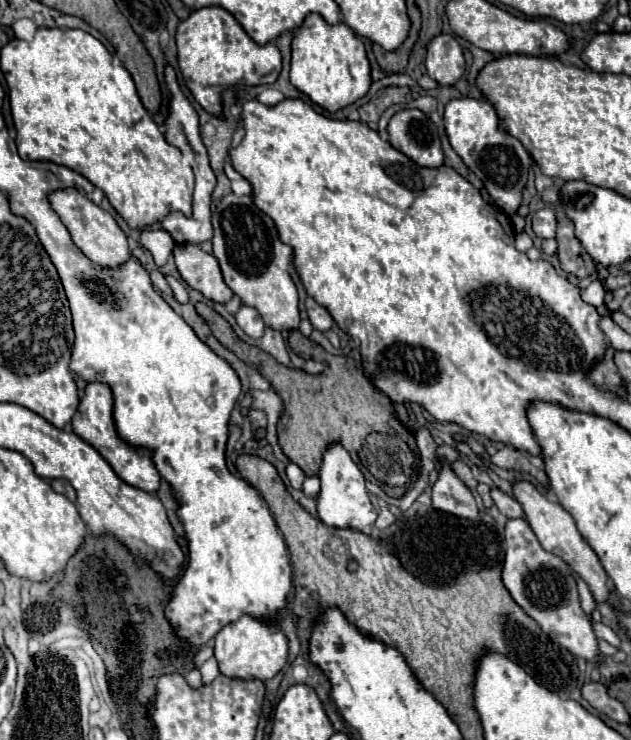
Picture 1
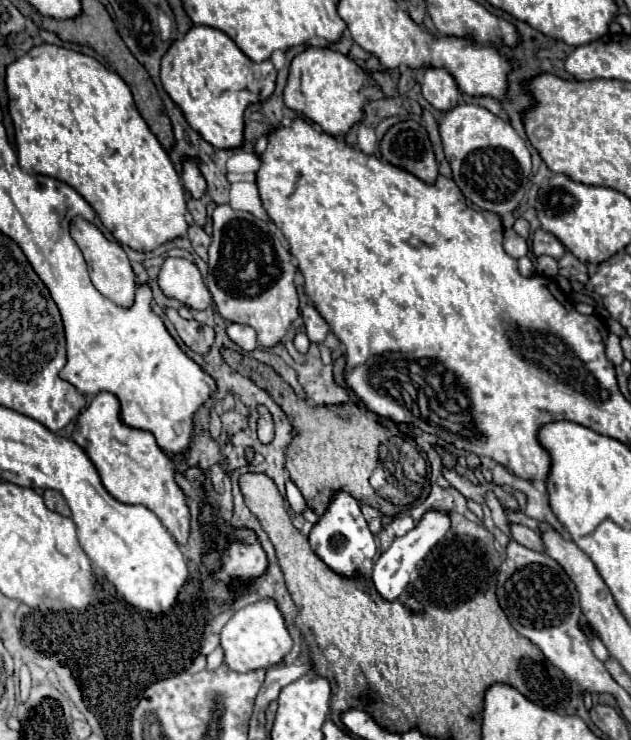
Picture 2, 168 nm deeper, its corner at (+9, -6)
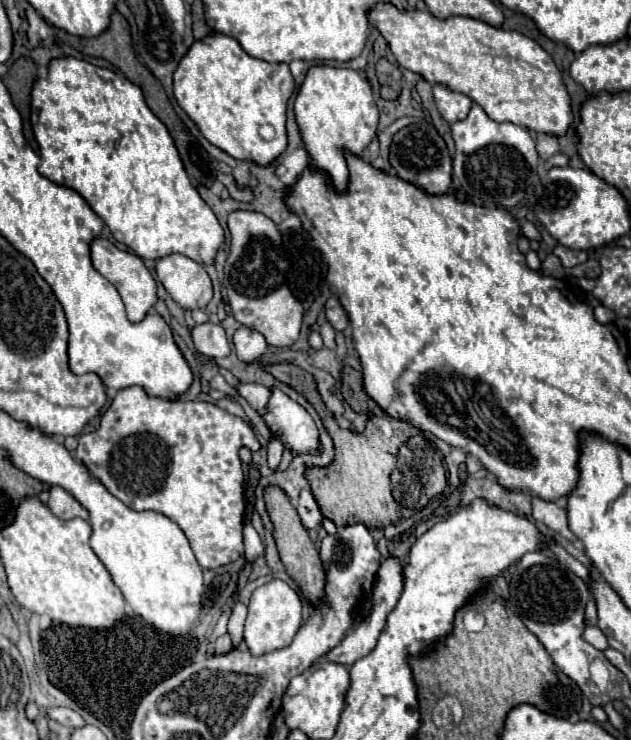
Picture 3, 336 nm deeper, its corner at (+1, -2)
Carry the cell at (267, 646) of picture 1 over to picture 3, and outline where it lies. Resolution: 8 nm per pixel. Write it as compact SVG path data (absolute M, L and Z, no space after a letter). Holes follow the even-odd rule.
M273 579L269 583L265 583L263 587L255 589L247 609L249 609L249 613L247 613L247 621L245 621L243 639L245 639L251 655L259 657L259 655L277 651L281 647L287 647L301 627L301 599L281 579Z

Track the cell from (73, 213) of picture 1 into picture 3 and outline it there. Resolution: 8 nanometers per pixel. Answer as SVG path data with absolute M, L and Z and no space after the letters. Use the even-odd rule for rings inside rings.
M95 237L91 241L91 263L93 267L107 279L115 285L115 289L119 291L123 303L125 303L125 309L127 309L127 317L129 321L133 323L139 323L155 305L157 301L157 295L155 295L155 281L149 273L149 269L143 265L141 257L137 257L135 253L131 251L121 251L117 249L109 239L105 237Z

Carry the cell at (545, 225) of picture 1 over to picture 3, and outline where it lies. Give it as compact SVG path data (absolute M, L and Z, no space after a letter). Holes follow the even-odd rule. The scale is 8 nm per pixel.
M559 243L553 247L553 253L561 259L561 263L563 263L565 269L569 269L573 265L579 265L579 263L583 263L587 259L587 253L575 253L575 251L559 245Z

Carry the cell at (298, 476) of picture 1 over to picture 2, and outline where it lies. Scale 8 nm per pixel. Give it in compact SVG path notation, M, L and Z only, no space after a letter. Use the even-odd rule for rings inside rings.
M291 481L287 483L287 501L289 501L289 505L291 505L293 515L301 515L301 513L305 511L305 507L307 507L303 495L299 493L299 489L297 489Z

